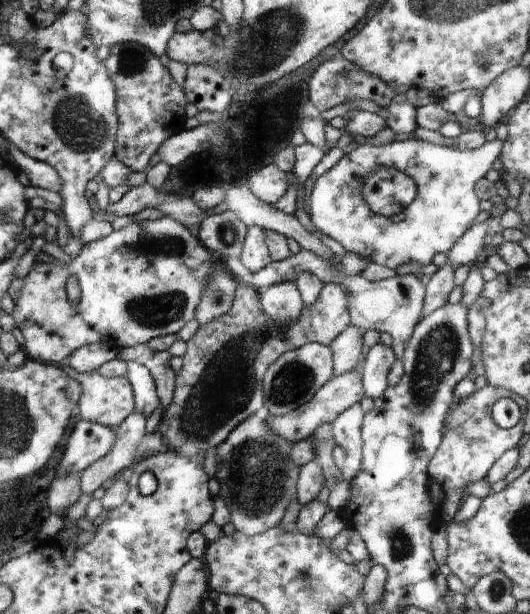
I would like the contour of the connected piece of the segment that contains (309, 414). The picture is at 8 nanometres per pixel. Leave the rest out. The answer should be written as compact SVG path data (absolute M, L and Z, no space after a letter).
M353 369L350 370L350 372L346 372L346 374L332 376L332 378L330 378L306 404L302 404L300 408L296 408L296 410L292 410L292 412L281 416L272 416L272 414L270 414L264 420L266 420L268 428L272 428L272 430L276 432L276 436L282 436L284 440L288 440L292 445L296 442L309 439L311 435L314 434L314 430L316 430L318 426L322 426L324 422L332 425L332 422L334 422L344 410L347 410L354 404L360 403L364 396L361 373Z

